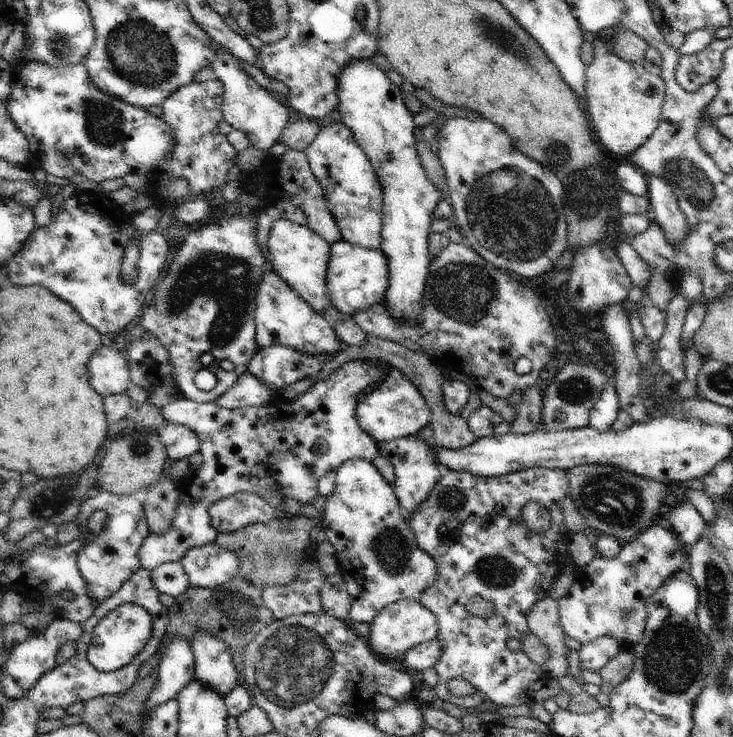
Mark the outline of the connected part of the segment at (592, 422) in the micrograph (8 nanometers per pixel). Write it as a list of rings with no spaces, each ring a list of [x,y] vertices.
[[[605,384],[600,400],[592,407],[589,414],[589,426],[598,432],[607,433],[617,421],[620,409],[615,386]]]

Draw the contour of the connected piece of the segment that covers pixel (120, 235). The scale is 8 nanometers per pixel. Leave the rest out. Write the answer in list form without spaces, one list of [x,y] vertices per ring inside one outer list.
[[[80,191],[65,200],[58,214],[52,215],[46,226],[34,229],[22,250],[12,258],[9,266],[8,281],[15,285],[44,285],[56,296],[70,302],[78,314],[106,338],[109,334],[124,334],[130,326],[140,321],[141,312],[148,304],[158,277],[168,258],[168,240],[156,231],[148,231],[139,238],[140,256],[137,270],[139,278],[133,286],[124,284],[120,275],[124,250],[133,238],[132,216],[122,210],[122,206],[112,200],[105,192]]]

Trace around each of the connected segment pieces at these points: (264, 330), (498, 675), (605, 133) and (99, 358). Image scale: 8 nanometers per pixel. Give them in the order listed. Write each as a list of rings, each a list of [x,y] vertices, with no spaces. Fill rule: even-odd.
[[[267,269],[256,293],[255,339],[260,349],[282,345],[300,351],[306,357],[327,355],[334,357],[343,350],[343,342],[336,336],[332,324],[316,312],[291,286],[274,271]]]
[[[532,467],[501,477],[484,478],[468,471],[444,469],[428,498],[407,518],[419,547],[437,564],[438,578],[424,591],[420,603],[436,615],[439,626],[437,639],[444,649],[435,666],[438,683],[434,688],[440,701],[451,702],[460,708],[478,708],[484,704],[485,698],[497,707],[531,705],[538,690],[547,682],[543,668],[534,663],[521,648],[510,650],[508,640],[517,638],[522,642],[531,632],[527,625],[528,613],[536,602],[547,597],[546,592],[566,562],[569,531],[562,516],[562,502],[569,487],[566,473],[560,469]],[[530,501],[538,501],[549,512],[551,523],[545,533],[529,532],[522,509]],[[478,597],[494,603],[495,615],[492,618],[475,617],[466,610],[468,599]],[[454,678],[468,680],[476,692],[470,696],[452,695],[446,684]]]
[[[620,27],[601,30],[592,41],[593,60],[586,67],[583,106],[588,112],[592,128],[598,134],[600,144],[608,152],[625,159],[639,149],[658,128],[666,87],[660,75],[648,72],[642,63],[620,58],[613,51],[612,39],[620,31],[624,30]]]
[[[108,342],[90,358],[88,374],[92,388],[104,398],[124,393],[131,382],[128,360]]]

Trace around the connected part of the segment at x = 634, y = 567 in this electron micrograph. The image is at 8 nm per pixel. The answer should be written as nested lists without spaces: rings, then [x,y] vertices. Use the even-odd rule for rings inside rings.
[[[656,521],[653,526],[651,526],[646,532],[639,534],[632,542],[624,543],[620,552],[614,558],[609,559],[606,557],[596,556],[592,559],[592,562],[589,562],[586,566],[578,567],[574,572],[573,583],[572,586],[570,586],[568,593],[557,600],[559,606],[559,621],[565,634],[580,642],[581,645],[604,635],[612,635],[620,640],[620,642],[623,642],[624,647],[633,648],[634,645],[642,638],[643,632],[647,627],[647,600],[656,592],[656,590],[658,590],[658,588],[660,588],[660,586],[663,585],[663,582],[668,577],[671,577],[672,574],[676,572],[676,569],[688,570],[691,566],[688,558],[690,549],[687,548],[687,545],[683,544],[682,539],[679,538],[678,534],[676,537],[673,534],[674,532],[672,532],[672,530],[668,530],[665,525]]]

